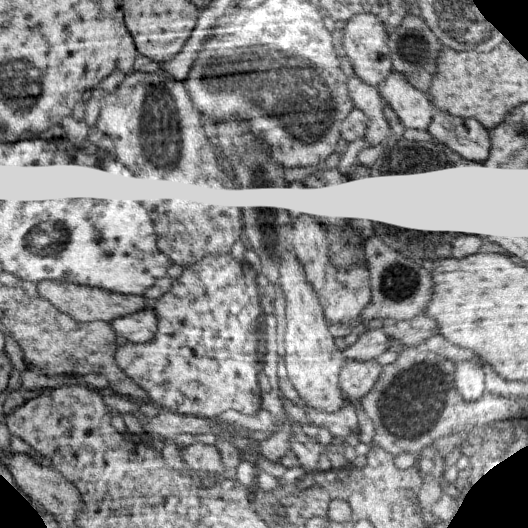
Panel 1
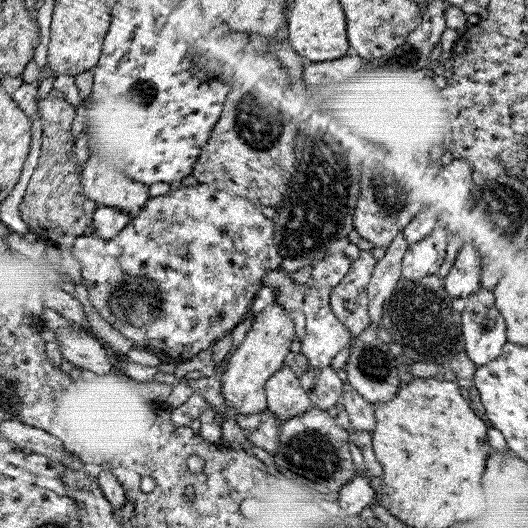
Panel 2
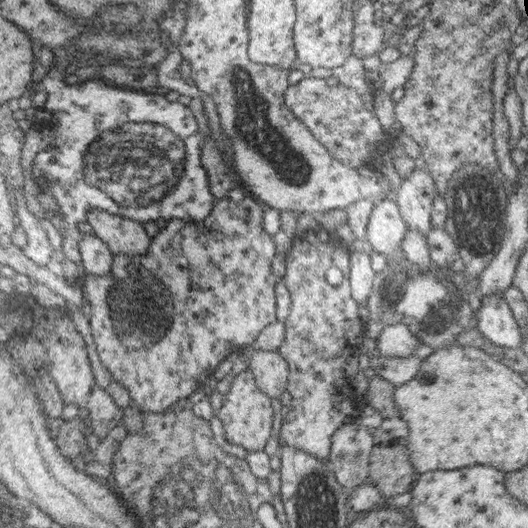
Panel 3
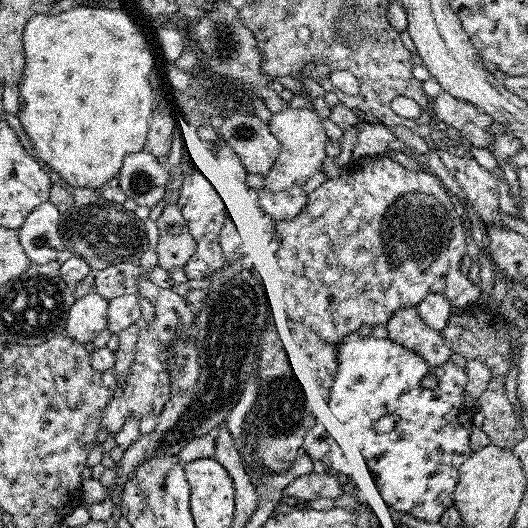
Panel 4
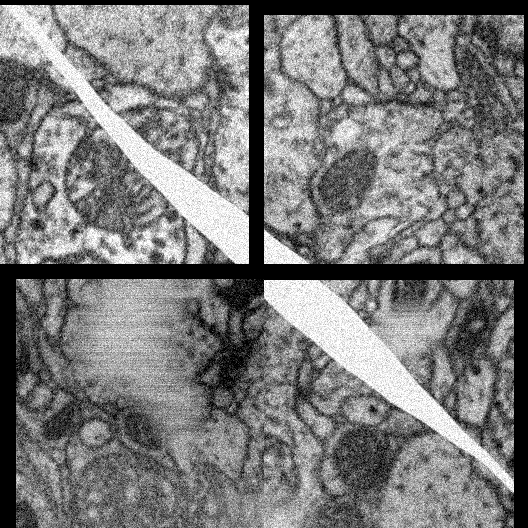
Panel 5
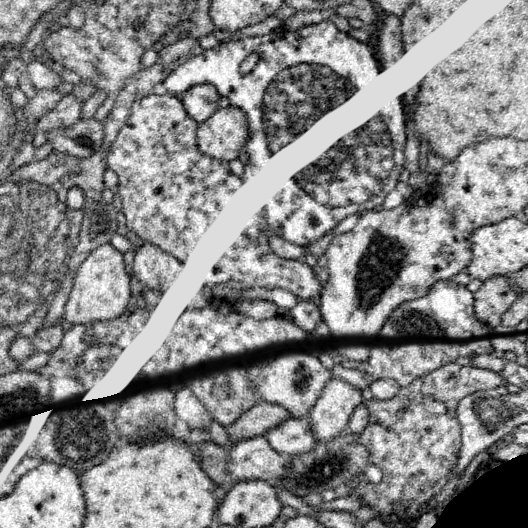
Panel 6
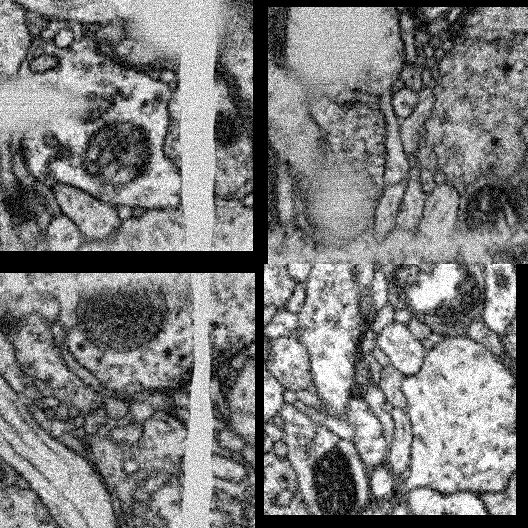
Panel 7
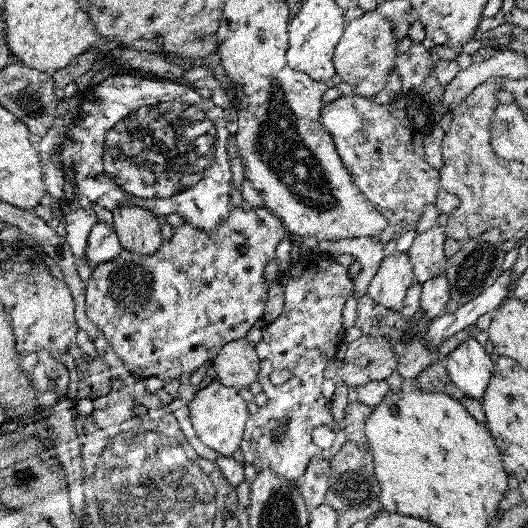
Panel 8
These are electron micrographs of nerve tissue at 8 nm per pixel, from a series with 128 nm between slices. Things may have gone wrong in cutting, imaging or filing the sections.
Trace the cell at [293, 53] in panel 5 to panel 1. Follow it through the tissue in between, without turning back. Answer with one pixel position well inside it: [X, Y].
[160, 20]

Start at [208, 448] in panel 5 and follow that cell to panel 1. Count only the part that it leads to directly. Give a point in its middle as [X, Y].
[312, 360]

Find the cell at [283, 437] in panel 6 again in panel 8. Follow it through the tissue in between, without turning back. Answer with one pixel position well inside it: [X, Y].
[435, 294]

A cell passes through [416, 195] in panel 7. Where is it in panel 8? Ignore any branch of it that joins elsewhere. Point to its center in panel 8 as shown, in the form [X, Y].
[288, 155]

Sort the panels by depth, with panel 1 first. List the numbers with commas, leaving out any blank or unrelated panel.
1, 2, 4, 7, 3, 8, 6, 5

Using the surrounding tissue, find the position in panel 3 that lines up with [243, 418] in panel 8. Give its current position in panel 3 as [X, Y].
[266, 420]

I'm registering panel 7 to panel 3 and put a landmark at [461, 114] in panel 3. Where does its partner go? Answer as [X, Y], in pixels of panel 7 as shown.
[478, 144]

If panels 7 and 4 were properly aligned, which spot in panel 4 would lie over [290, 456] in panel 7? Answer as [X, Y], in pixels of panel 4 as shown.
[271, 64]

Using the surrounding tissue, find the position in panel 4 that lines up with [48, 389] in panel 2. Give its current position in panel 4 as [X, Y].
[480, 133]

